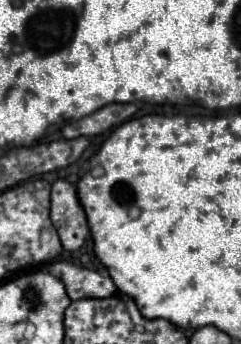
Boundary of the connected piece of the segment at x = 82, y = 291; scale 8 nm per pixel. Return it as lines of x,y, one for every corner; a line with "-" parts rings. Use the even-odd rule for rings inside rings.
56,261
48,265
48,271
66,285
66,291
72,299
112,297
118,291
110,277
104,277
98,271
86,267
76,267
68,261

